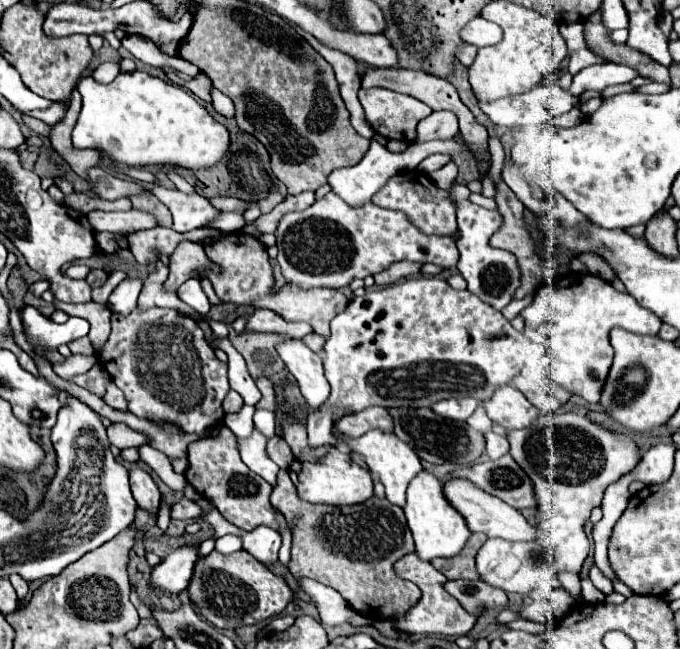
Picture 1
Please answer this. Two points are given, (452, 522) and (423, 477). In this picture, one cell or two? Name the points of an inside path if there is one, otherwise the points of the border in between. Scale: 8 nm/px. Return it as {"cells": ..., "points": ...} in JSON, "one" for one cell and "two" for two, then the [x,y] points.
{"cells":"one","points":[[425,506]]}

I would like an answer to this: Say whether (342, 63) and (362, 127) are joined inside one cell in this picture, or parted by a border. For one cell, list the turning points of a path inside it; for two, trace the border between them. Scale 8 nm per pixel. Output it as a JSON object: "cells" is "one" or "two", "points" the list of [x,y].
{"cells":"one","points":[[350,95]]}

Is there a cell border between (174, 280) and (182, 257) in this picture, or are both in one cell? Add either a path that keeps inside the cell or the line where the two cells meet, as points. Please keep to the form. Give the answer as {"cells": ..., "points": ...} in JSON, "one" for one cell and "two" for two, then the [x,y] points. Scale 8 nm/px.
{"cells":"one","points":[[178,269]]}

